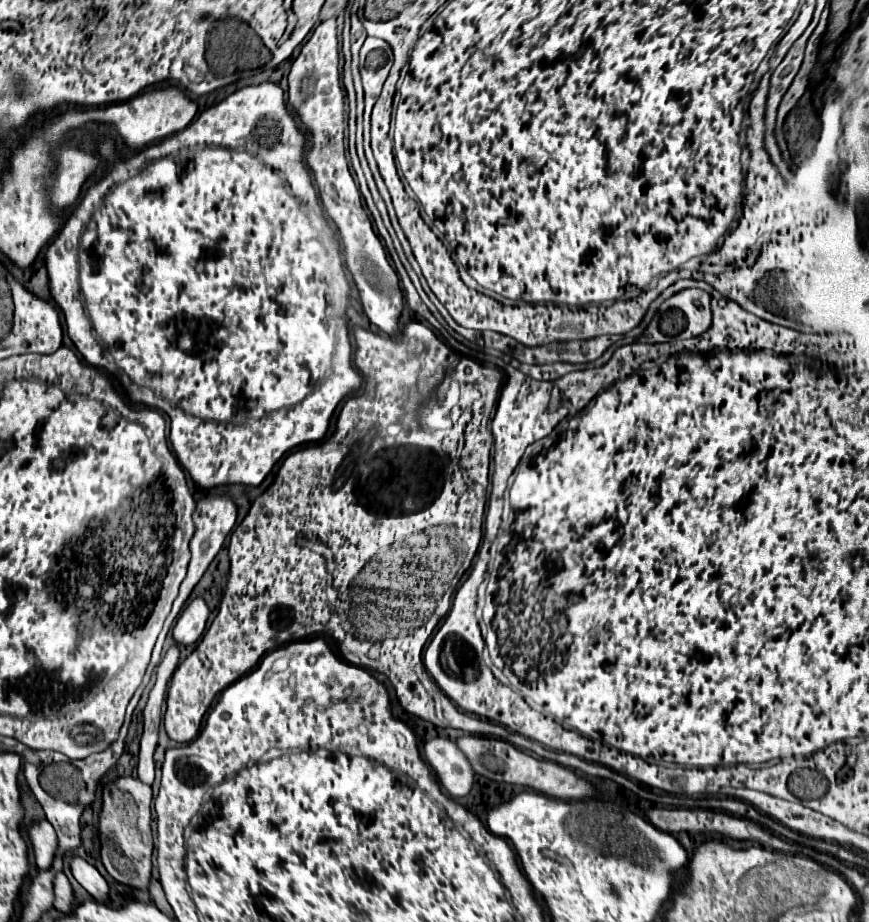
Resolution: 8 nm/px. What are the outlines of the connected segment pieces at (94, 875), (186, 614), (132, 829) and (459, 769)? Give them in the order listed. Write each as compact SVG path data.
M72 858L70 868L72 868L74 878L80 882L80 886L82 886L96 902L108 902L108 892L110 892L108 882L102 878L102 874L100 874L92 864L88 864L88 862L82 860L82 858Z
M194 598L186 610L180 614L176 626L174 626L174 640L176 644L184 644L190 646L194 642L198 642L198 638L202 636L204 628L206 628L206 620L208 620L208 606L202 598Z
M120 778L112 788L104 788L104 804L100 814L100 840L102 840L102 864L108 874L134 890L148 890L152 878L152 788L138 778Z
M434 738L434 740L430 740L430 742L424 746L424 756L426 756L426 762L434 768L440 784L444 786L444 790L446 790L452 798L466 796L466 794L472 790L474 770L472 770L472 766L470 766L468 758L466 758L464 752L456 746L454 740L450 740L450 738Z

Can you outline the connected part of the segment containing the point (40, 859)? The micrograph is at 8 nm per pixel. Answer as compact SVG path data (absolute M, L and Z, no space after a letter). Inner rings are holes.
M48 820L36 822L30 826L30 842L34 848L34 856L36 856L36 864L40 870L48 870L52 866L56 848L58 848L58 838L56 832L52 828L52 824Z

